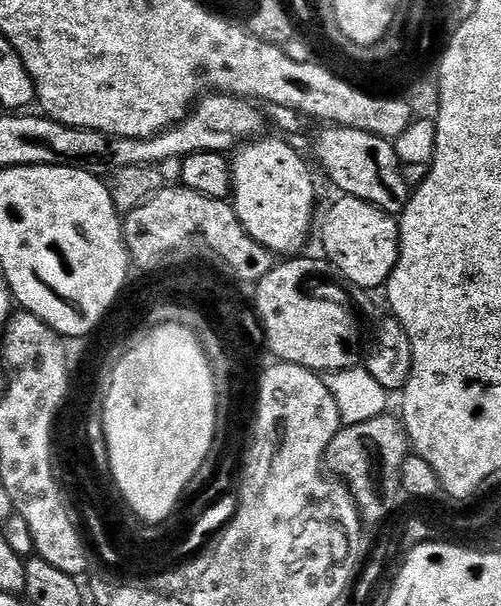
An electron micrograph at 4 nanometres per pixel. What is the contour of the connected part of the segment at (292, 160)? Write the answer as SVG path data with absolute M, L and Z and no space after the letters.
M266 138L253 140L233 156L232 206L256 242L275 256L298 257L305 252L302 250L310 239L310 226L314 223L314 175L298 156L297 149L286 144L289 142L285 138Z

